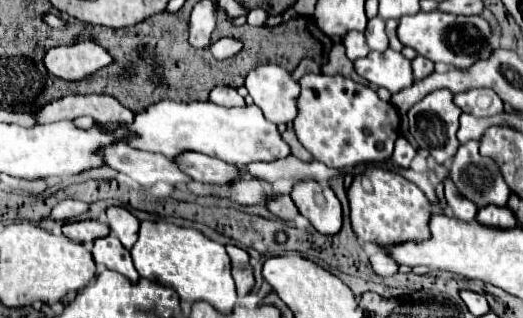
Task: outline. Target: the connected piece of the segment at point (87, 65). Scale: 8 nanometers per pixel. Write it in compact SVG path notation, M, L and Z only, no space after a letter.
M93 40L49 48L45 54L47 72L63 80L83 80L85 76L91 76L99 68L113 62L115 60L111 58L111 54Z

